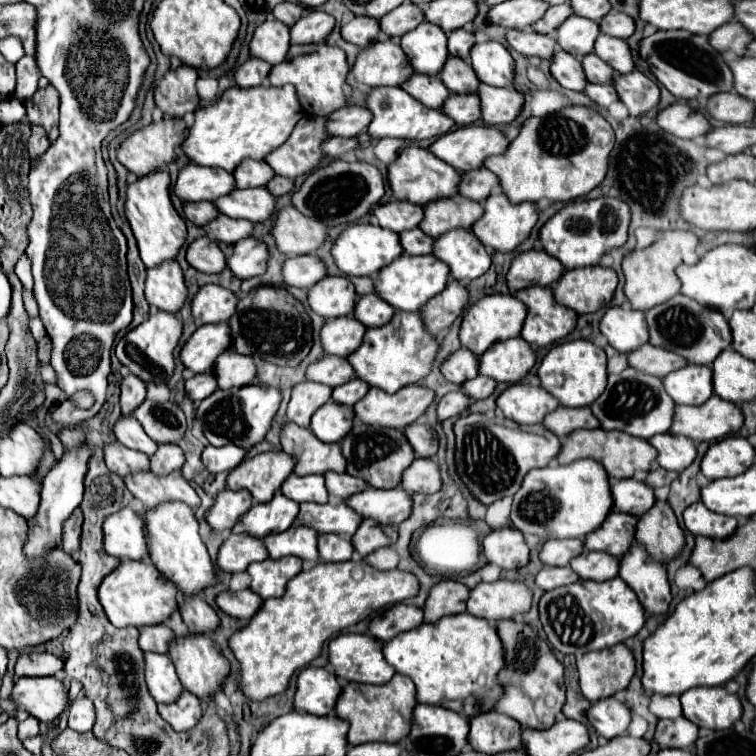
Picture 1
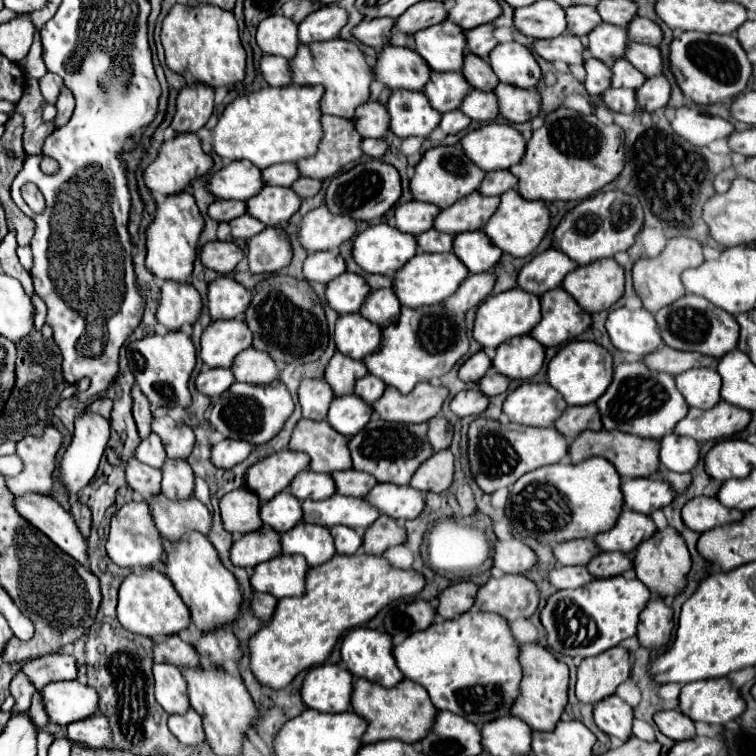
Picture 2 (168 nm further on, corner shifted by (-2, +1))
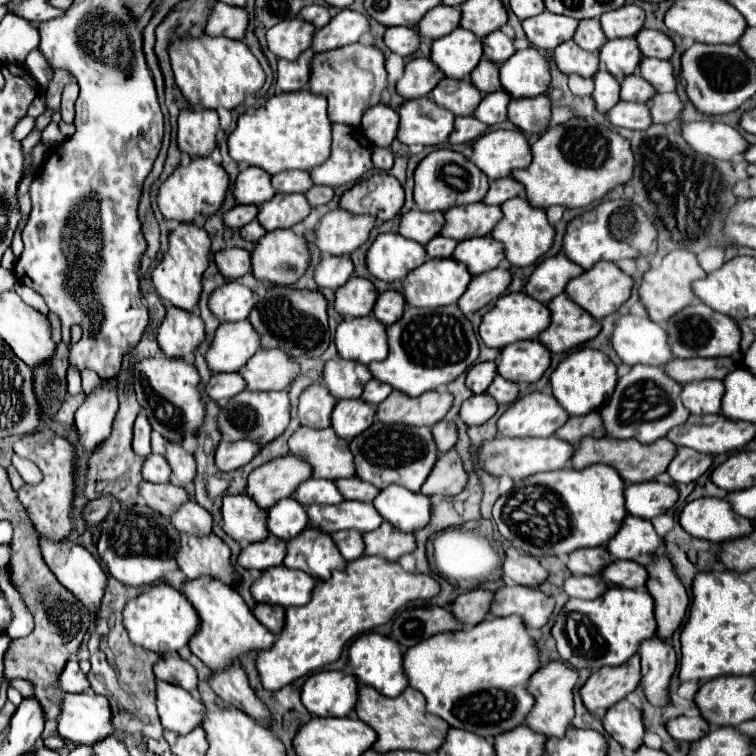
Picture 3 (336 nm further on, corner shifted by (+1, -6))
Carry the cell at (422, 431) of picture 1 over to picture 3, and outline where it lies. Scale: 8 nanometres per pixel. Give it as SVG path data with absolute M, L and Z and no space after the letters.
M437 422L435 428L431 430L433 432L433 440L435 440L435 446L439 452L447 452L455 446L457 442L457 428L455 428L455 422Z

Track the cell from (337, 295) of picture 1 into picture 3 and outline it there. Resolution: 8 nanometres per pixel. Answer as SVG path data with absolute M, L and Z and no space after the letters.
M353 276L335 290L335 310L341 316L369 316L375 304L377 290L367 278Z

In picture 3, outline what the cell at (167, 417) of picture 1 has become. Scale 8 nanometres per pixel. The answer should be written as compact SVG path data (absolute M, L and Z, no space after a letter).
M169 442L165 444L165 458L171 466L171 482L175 486L187 486L193 482L195 476L195 458L189 454L181 442Z

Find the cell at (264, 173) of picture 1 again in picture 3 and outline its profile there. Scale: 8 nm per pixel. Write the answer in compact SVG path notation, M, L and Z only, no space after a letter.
M285 170L285 172L275 174L271 178L271 184L273 184L275 192L293 194L293 192L307 192L313 186L313 180L311 180L309 172L303 172L303 170Z

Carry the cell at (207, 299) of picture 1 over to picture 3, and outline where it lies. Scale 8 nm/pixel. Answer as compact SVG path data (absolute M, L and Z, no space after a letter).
M227 282L211 292L207 304L213 316L217 316L221 322L247 320L253 308L253 292L237 282Z

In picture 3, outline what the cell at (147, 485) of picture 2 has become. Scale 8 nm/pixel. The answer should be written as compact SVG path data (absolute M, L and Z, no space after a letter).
M147 480L139 484L139 496L145 500L149 508L165 516L169 516L173 508L177 508L181 502L189 500L189 494L185 492L185 488L179 488L173 484L153 484Z

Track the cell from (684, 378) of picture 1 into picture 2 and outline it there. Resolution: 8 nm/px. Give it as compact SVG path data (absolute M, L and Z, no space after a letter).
M700 367L700 369L690 369L688 373L680 373L676 375L676 385L680 389L680 393L684 395L686 403L690 407L698 407L698 409L712 409L718 401L720 401L720 375L716 369L712 367Z

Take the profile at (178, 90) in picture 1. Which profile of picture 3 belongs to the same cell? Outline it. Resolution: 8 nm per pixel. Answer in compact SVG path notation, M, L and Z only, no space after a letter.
M187 108L179 114L177 144L191 158L207 156L215 148L215 134L219 132L219 116L215 110Z

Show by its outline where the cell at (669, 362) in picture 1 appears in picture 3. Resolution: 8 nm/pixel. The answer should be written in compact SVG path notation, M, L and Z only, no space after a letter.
M673 358L673 360L669 360L669 364L663 366L663 370L669 378L677 380L679 384L685 384L685 382L705 380L705 378L723 380L725 374L731 372L735 366L737 364L733 358L713 358L713 360L701 360L701 358L679 360L679 358Z

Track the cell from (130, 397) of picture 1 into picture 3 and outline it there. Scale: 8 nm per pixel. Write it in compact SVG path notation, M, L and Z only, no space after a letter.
M141 410L137 420L135 420L135 438L133 438L133 450L139 456L147 456L151 452L151 424Z

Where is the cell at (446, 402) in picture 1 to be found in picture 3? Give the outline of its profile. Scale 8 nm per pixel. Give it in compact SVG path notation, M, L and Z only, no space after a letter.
M479 394L479 396L467 398L461 404L459 418L467 426L479 426L479 424L485 424L495 412L497 412L497 402L489 394Z

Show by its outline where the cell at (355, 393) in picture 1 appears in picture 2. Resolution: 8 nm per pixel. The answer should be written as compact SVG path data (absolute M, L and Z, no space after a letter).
M368 373L366 377L362 377L362 379L356 381L354 393L356 393L358 397L362 397L366 403L374 403L374 401L378 401L378 399L382 397L384 389L386 389L386 383L384 383L380 377Z

